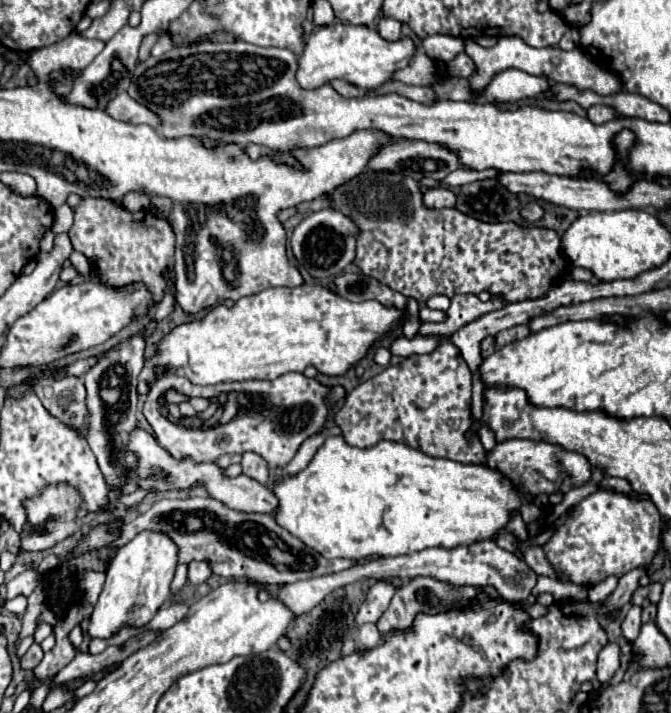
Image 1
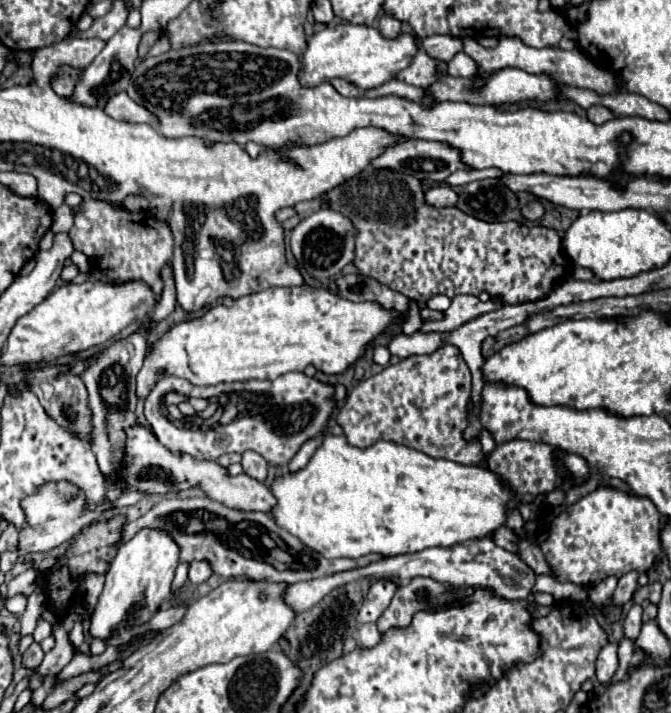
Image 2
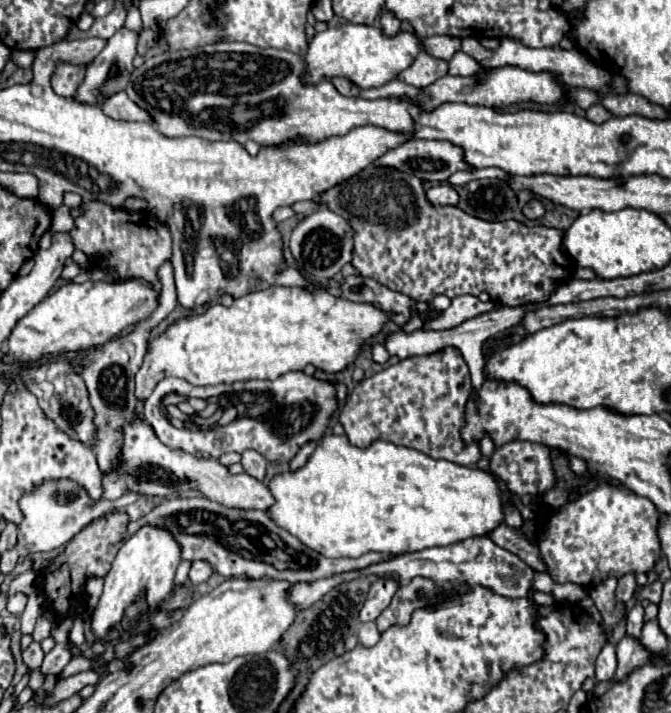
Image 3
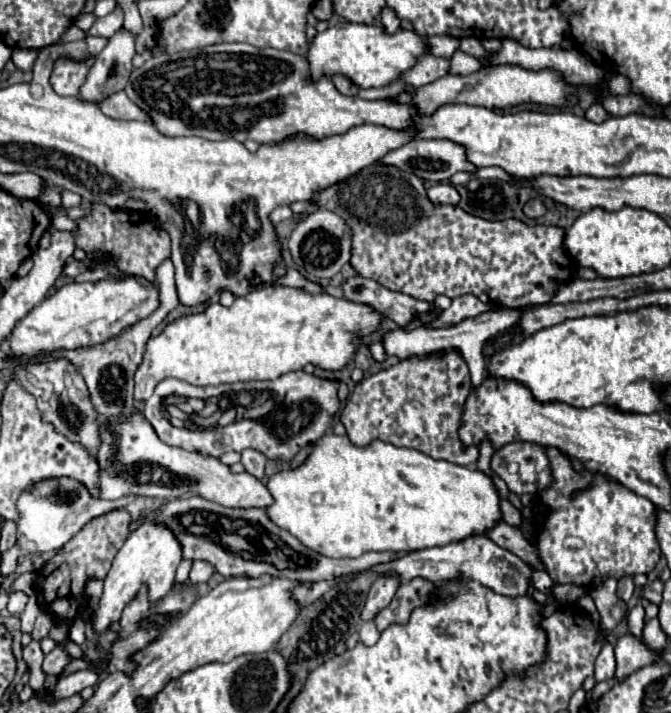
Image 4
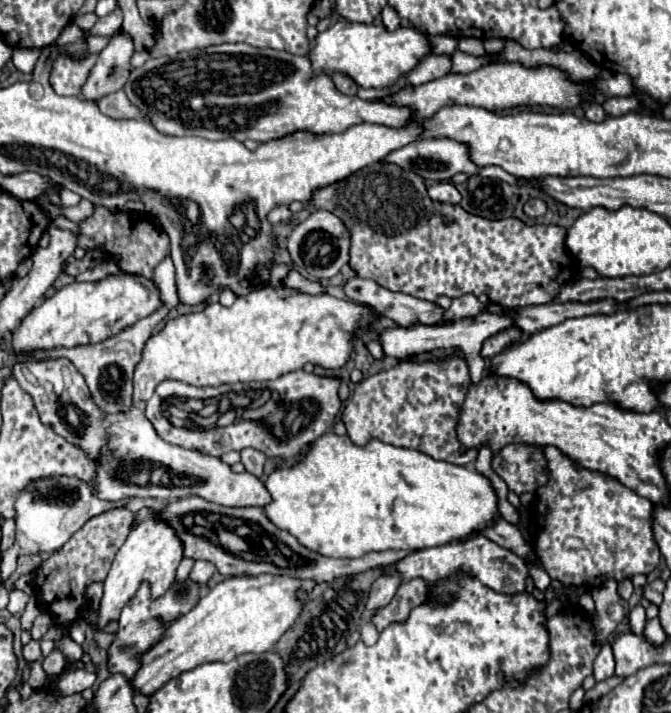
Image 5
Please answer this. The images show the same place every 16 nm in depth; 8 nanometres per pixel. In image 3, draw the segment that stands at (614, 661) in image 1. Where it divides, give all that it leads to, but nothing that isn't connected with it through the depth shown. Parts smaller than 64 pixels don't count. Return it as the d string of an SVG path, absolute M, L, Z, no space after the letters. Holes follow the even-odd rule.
M606 644L596 658L596 680L610 682L616 672L616 644Z

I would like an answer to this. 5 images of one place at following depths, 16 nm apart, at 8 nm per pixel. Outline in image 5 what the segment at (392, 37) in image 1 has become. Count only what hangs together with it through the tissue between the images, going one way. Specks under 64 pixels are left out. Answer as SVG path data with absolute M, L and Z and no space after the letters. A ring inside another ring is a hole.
M386 6L384 10L382 10L382 24L390 30L390 32L394 32L396 28L398 28L398 24L400 24L400 18L398 18L398 14L394 12L394 8L390 8L390 6Z

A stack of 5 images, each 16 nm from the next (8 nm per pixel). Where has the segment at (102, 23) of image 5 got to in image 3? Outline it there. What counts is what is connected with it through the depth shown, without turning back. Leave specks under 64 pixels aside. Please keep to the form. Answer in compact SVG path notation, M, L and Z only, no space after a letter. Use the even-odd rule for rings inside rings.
M116 2L110 14L106 14L104 18L96 18L94 20L94 24L86 32L86 36L88 38L108 40L108 38L112 38L120 30L120 26L124 26L124 22L126 22L126 8L124 8L122 2Z

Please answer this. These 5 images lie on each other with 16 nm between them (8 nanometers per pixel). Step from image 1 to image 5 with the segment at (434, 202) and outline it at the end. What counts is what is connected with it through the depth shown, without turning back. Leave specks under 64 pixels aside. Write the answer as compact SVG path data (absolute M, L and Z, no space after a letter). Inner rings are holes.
M452 182L430 184L428 186L428 196L430 196L430 200L442 202L442 204L458 204L460 202L460 194L458 194L458 190Z

